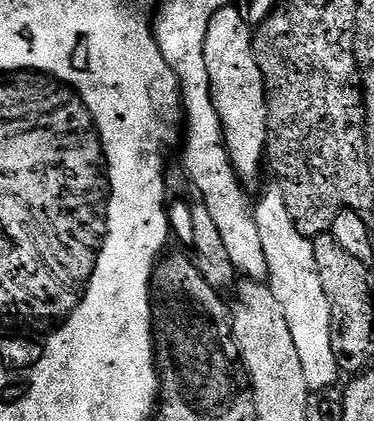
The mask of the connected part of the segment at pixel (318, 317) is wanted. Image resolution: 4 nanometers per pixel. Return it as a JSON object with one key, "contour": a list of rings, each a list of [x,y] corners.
{"contour":[[[275,179],[269,180],[262,189],[252,215],[259,230],[259,239],[262,240],[267,284],[279,307],[283,307],[283,315],[287,319],[287,327],[291,327],[291,339],[295,339],[295,351],[299,351],[299,363],[303,363],[303,371],[310,375],[336,374],[335,351],[331,351],[331,307],[327,303],[327,295],[323,295],[323,283],[319,283],[313,242],[295,227],[283,200],[282,188]]]}

